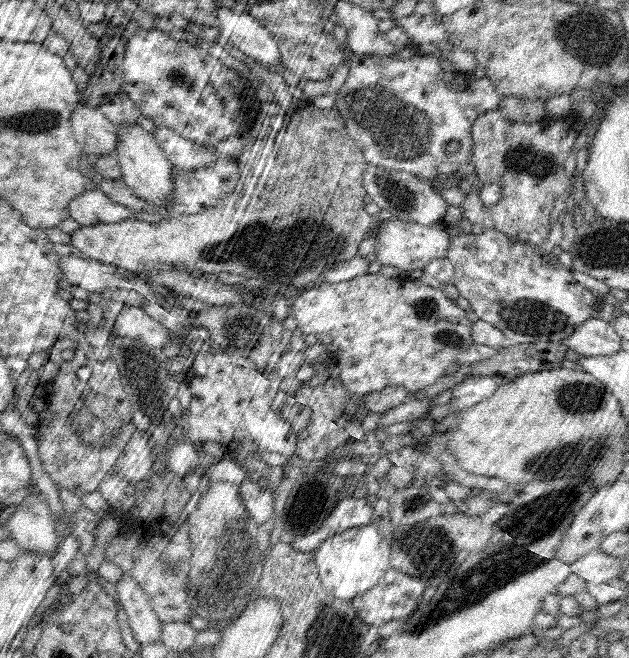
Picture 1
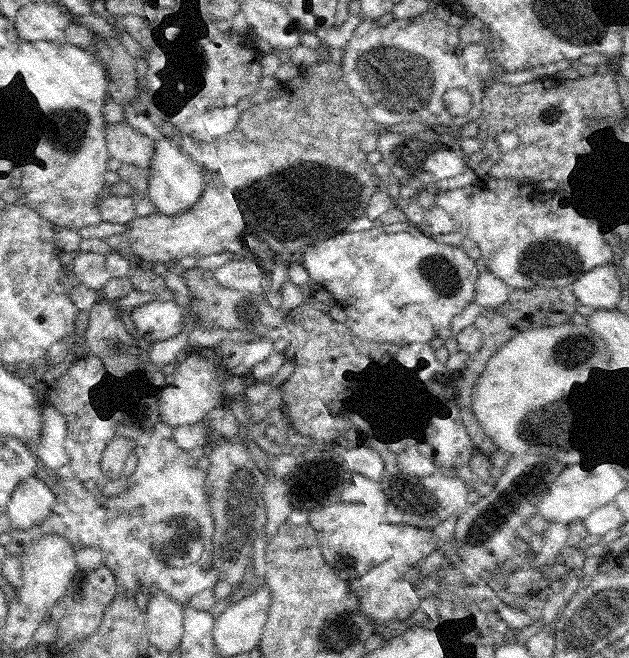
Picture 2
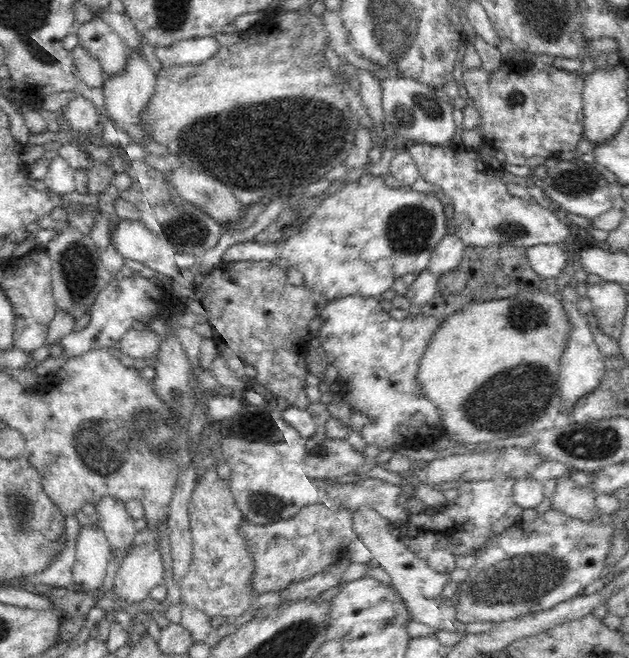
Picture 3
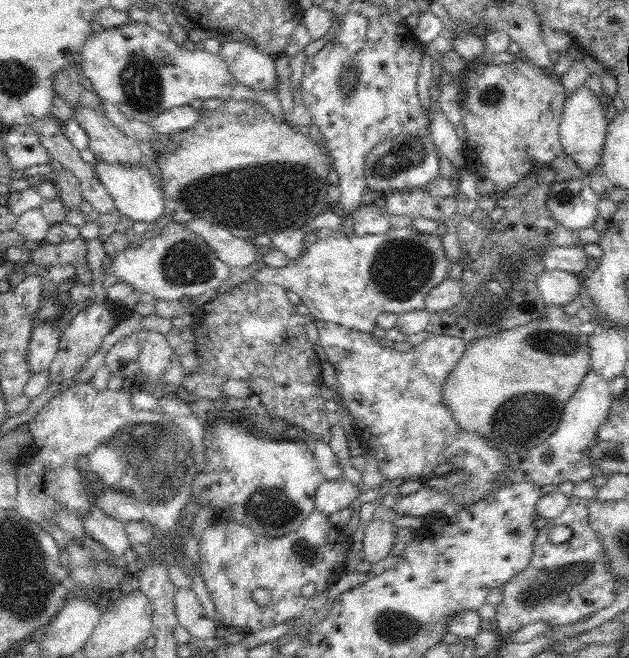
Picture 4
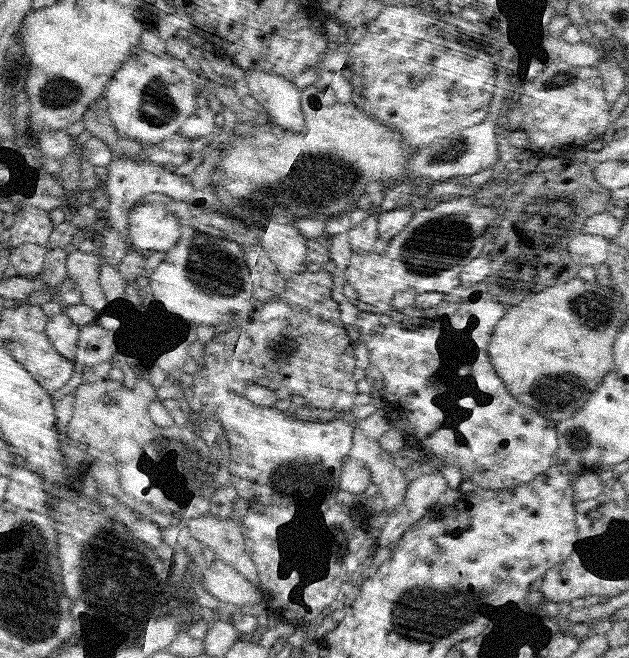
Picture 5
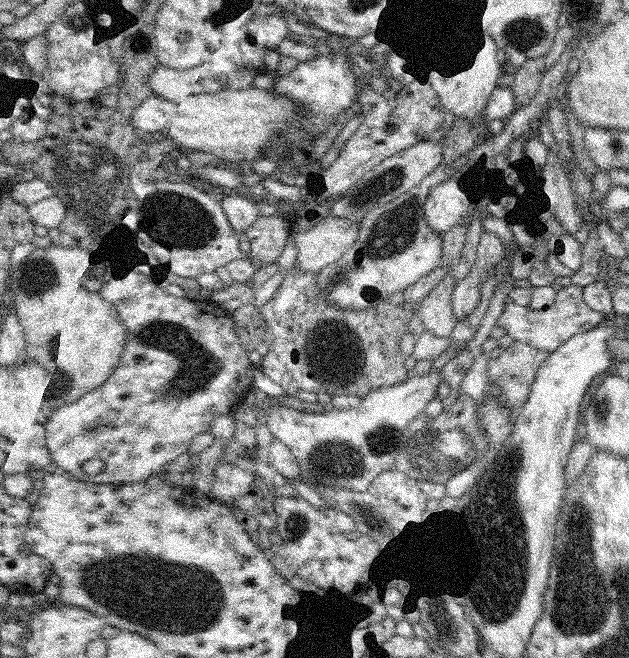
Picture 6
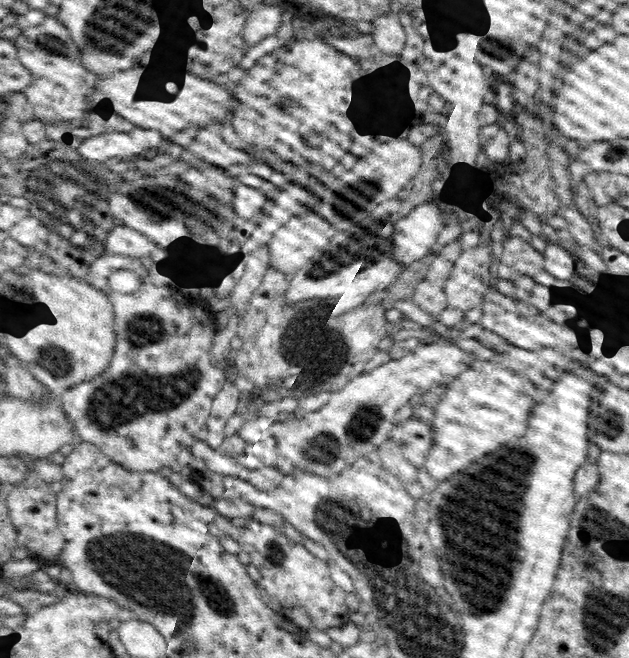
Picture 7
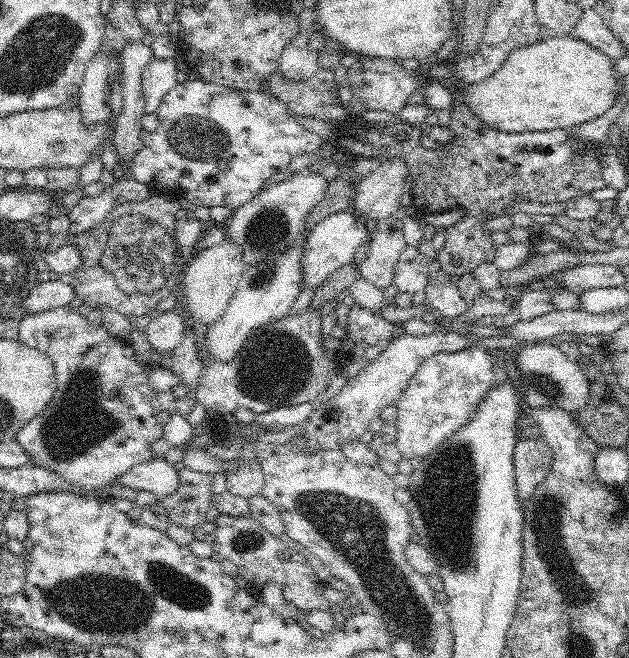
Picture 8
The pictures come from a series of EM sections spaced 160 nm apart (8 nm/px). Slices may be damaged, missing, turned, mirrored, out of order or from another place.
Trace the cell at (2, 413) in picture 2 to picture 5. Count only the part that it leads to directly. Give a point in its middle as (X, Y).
(0, 388)

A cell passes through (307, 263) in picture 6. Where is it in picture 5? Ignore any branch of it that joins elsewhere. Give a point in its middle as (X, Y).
(285, 245)

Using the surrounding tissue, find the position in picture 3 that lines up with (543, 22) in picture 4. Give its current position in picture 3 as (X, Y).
(579, 42)

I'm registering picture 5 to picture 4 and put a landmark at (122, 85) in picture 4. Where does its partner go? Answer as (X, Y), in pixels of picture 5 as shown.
(139, 96)

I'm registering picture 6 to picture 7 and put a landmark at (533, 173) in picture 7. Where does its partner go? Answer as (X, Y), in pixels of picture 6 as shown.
(543, 168)

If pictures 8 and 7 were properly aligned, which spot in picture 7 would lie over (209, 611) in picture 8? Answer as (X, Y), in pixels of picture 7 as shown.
(235, 623)

